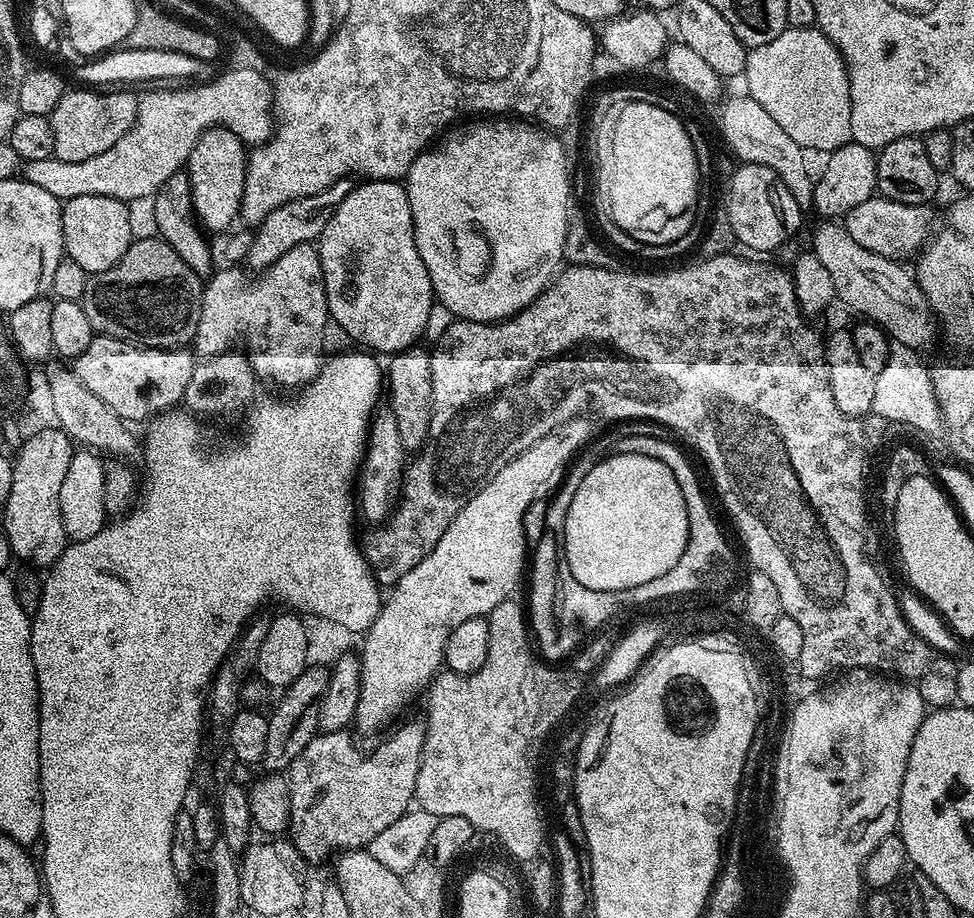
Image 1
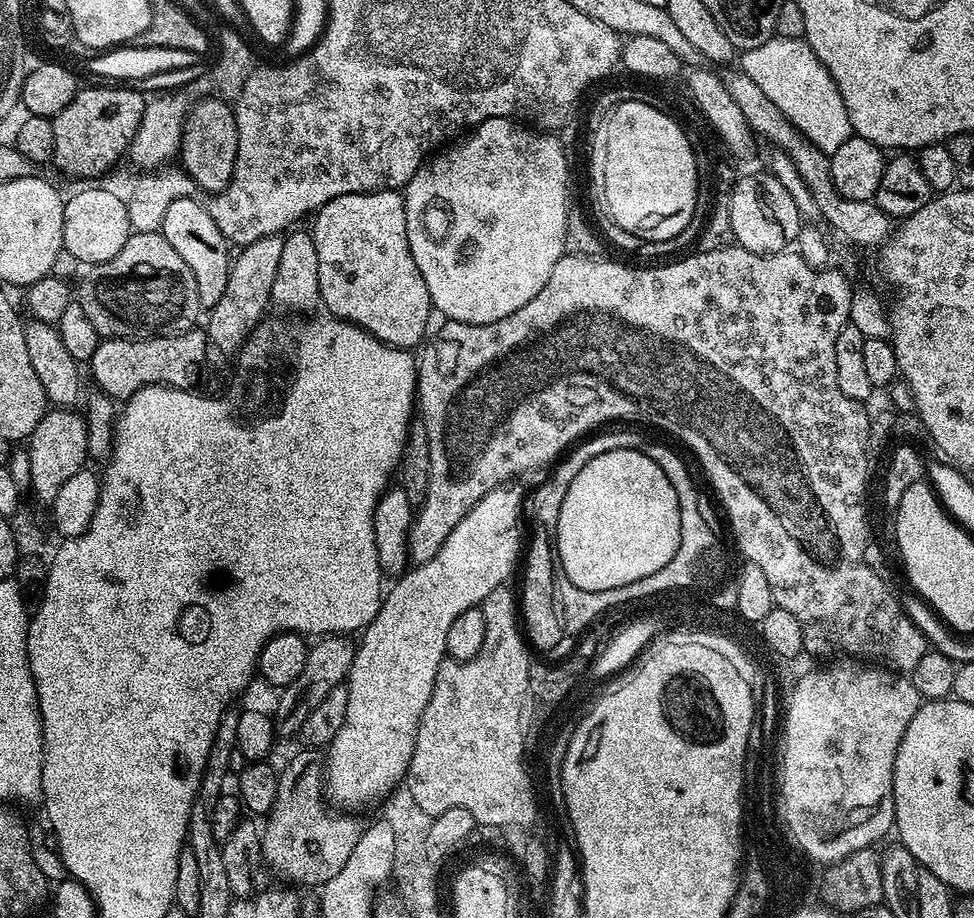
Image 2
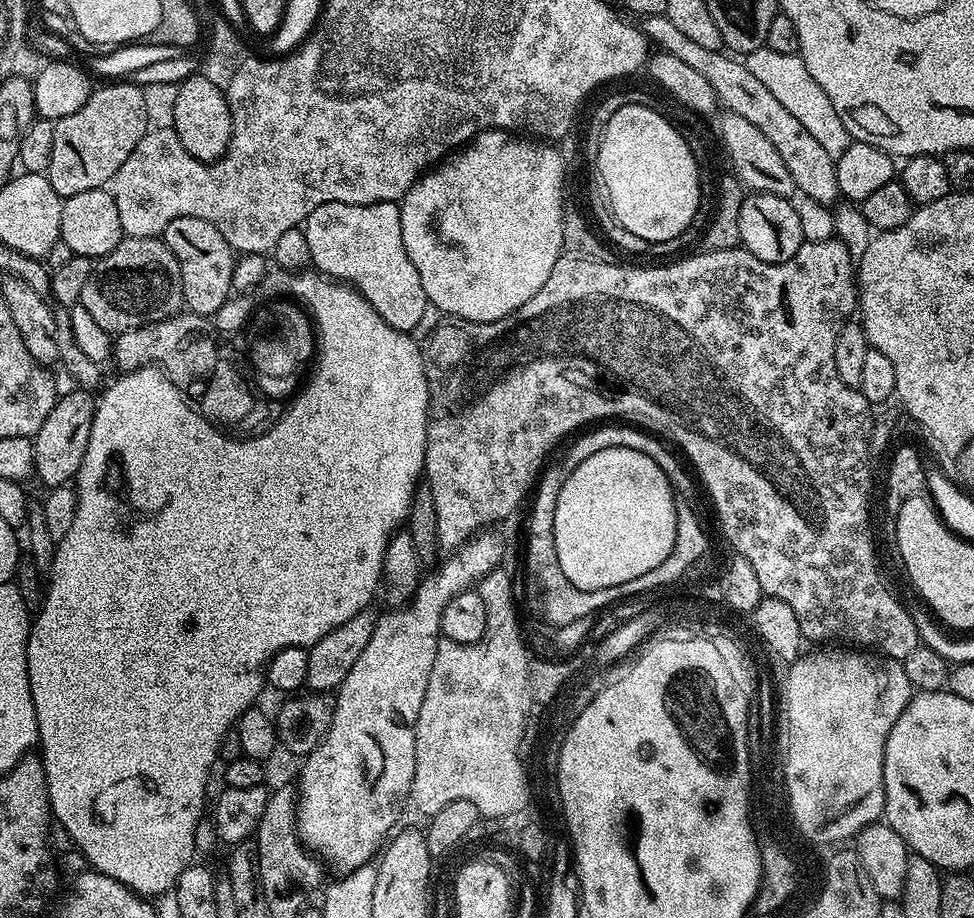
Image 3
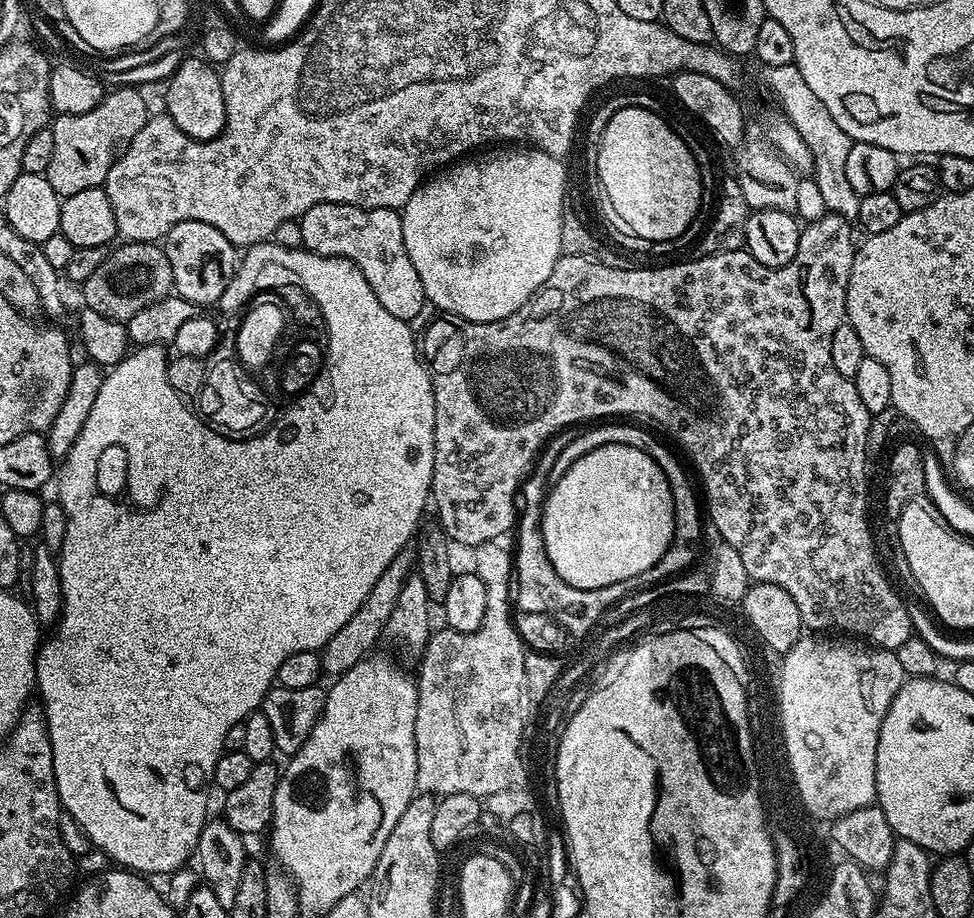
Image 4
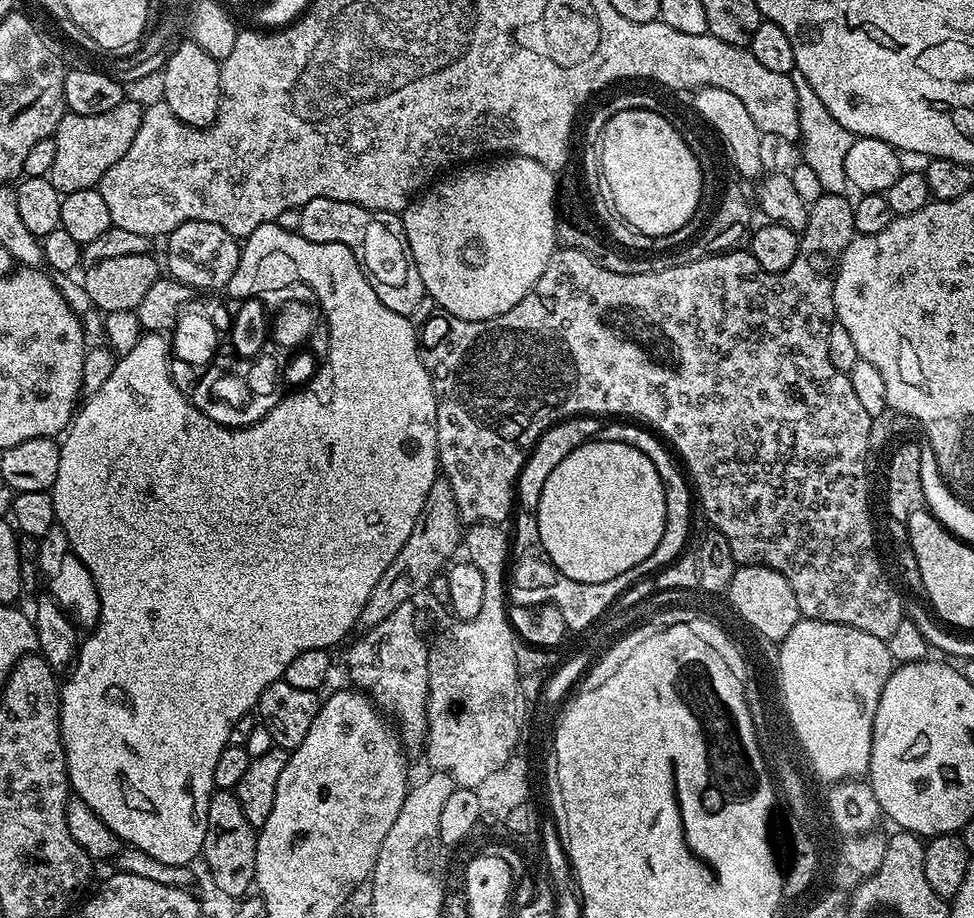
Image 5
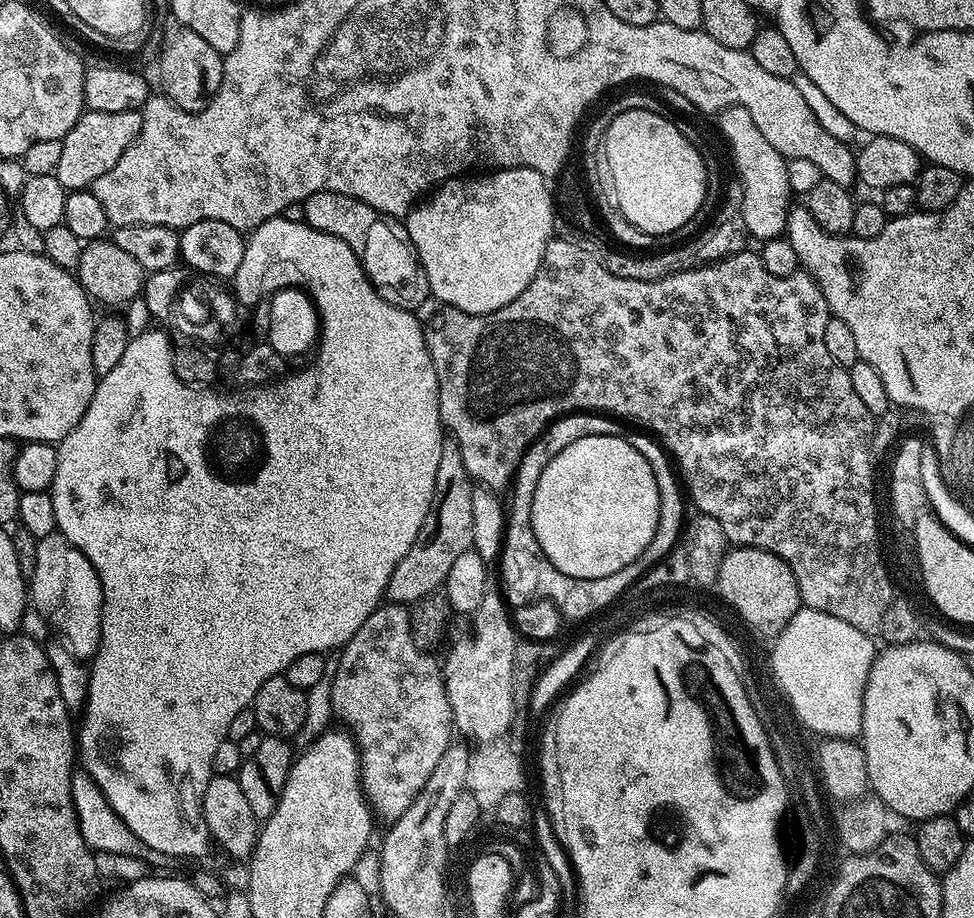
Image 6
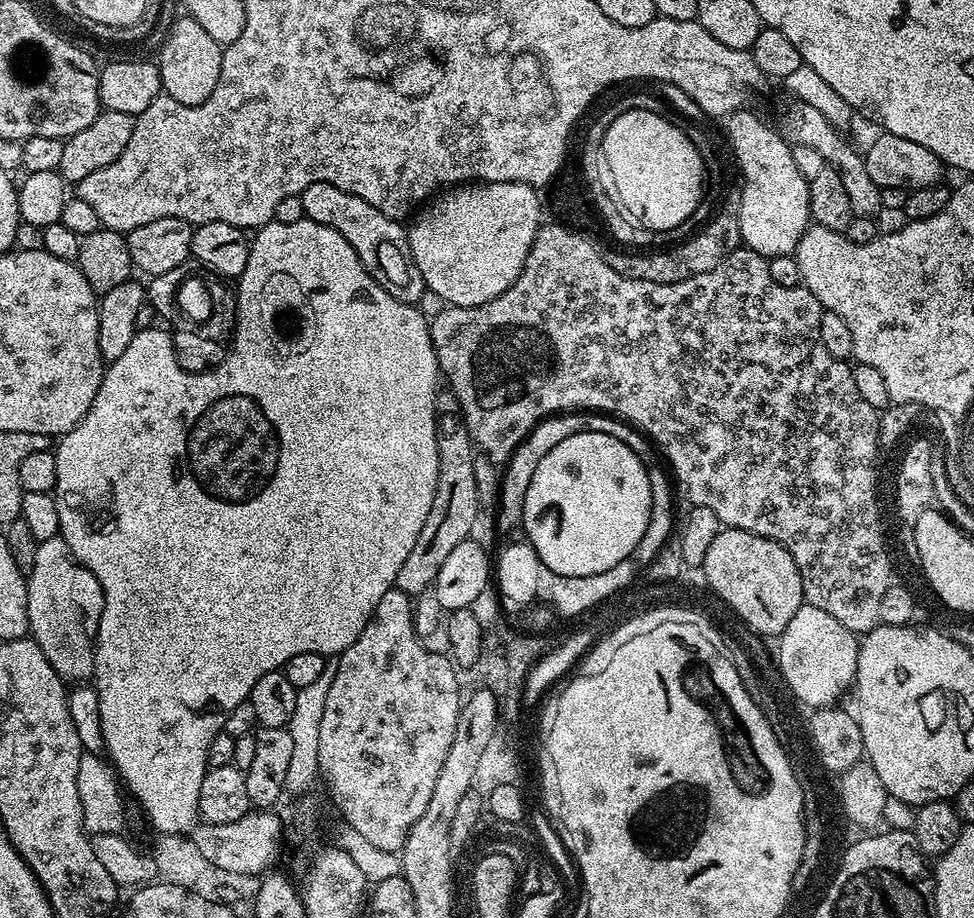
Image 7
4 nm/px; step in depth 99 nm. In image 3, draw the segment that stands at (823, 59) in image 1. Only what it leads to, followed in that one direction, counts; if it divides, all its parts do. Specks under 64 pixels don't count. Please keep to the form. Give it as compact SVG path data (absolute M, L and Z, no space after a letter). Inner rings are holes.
M765 46L747 53L743 62L750 74L754 74L754 78L758 78L758 82L762 82L762 86L766 86L766 90L770 90L770 94L774 94L774 98L778 98L778 102L782 102L782 106L786 106L786 110L790 110L798 122L802 122L802 126L806 126L806 131L822 145L826 154L835 158L847 150L850 137L846 126L842 126L842 118L838 118L834 106L830 106L826 90L822 90L822 86L810 78L808 64L799 54L778 54Z

